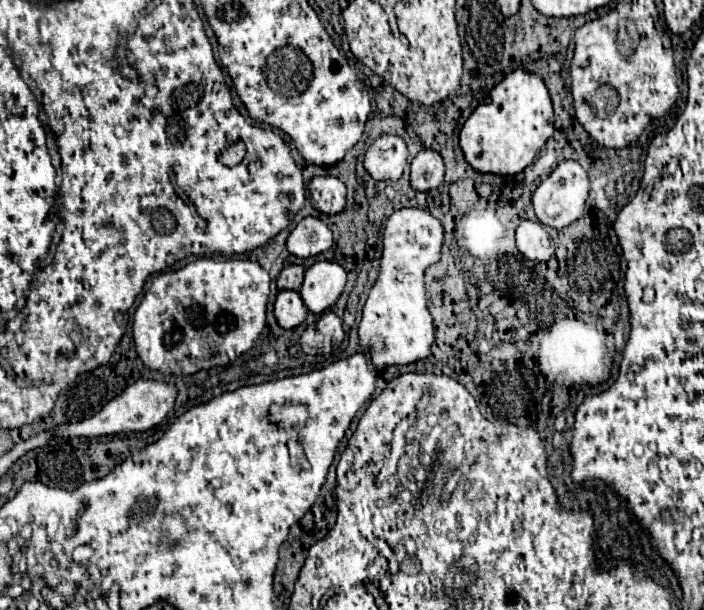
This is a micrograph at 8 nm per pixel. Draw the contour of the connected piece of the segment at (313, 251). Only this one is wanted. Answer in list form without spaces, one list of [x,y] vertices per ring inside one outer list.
[[[317,216],[303,218],[287,238],[287,250],[297,258],[317,256],[329,250],[331,246],[333,246],[333,234],[329,226]]]

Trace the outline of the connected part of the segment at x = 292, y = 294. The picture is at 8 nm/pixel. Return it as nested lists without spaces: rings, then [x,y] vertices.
[[[281,290],[275,300],[275,316],[281,328],[299,326],[307,316],[307,308],[301,300],[301,294],[295,290]]]

